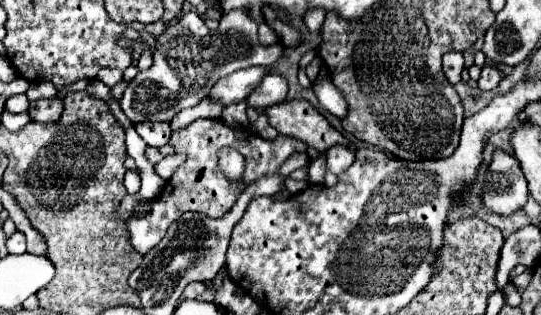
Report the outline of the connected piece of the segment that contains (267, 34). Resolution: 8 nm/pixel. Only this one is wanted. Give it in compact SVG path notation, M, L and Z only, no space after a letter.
M265 22L259 24L259 42L263 42L263 46L271 46L271 44L277 42L275 32L273 32Z

